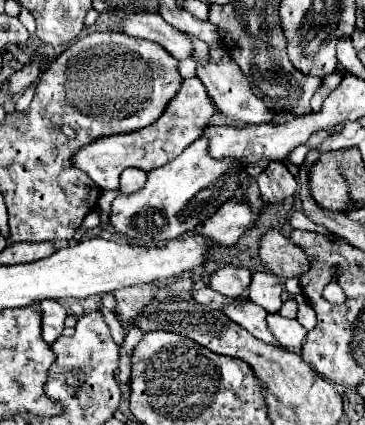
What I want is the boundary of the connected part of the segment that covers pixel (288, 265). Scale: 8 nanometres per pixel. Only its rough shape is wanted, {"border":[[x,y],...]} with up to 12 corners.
{"border":[[276,230],[260,238],[264,266],[280,278],[300,278],[310,256]]}

